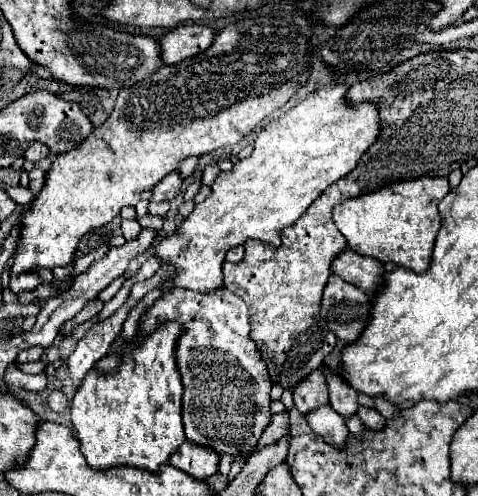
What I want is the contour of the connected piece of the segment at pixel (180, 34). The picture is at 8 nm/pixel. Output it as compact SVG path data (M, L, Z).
M180 24L172 28L162 40L164 64L178 64L190 56L196 56L210 48L216 32L204 24Z

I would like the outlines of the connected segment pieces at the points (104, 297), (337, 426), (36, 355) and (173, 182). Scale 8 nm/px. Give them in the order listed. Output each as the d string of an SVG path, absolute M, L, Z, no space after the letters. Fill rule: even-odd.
M120 276L112 283L110 283L102 292L100 292L97 296L99 300L102 302L107 302L113 298L113 296L119 291L122 285L125 282L124 276Z
M322 406L322 408L316 408L314 412L308 412L306 416L306 422L308 426L318 434L322 436L328 444L334 444L338 448L342 448L350 436L346 424L344 424L344 418L338 416L338 412L334 412L332 406Z
M32 346L32 348L26 348L26 350L22 350L20 352L20 356L16 358L16 362L38 362L40 360L40 356L42 356L42 352L44 352L44 348L40 348L40 346Z
M170 172L168 176L164 176L164 178L156 184L152 200L160 202L160 200L172 200L172 198L176 198L178 192L180 192L182 180L184 180L184 178L180 176L180 172Z

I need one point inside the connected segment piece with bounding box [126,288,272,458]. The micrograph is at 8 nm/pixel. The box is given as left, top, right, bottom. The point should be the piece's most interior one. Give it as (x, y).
(226, 403)

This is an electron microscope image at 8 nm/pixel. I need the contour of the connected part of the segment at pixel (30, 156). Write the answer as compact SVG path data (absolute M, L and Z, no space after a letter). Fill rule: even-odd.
M32 142L30 148L28 148L26 154L24 154L24 158L26 158L28 162L38 162L38 160L42 160L42 158L46 158L46 156L48 156L48 148L46 148L42 142Z

